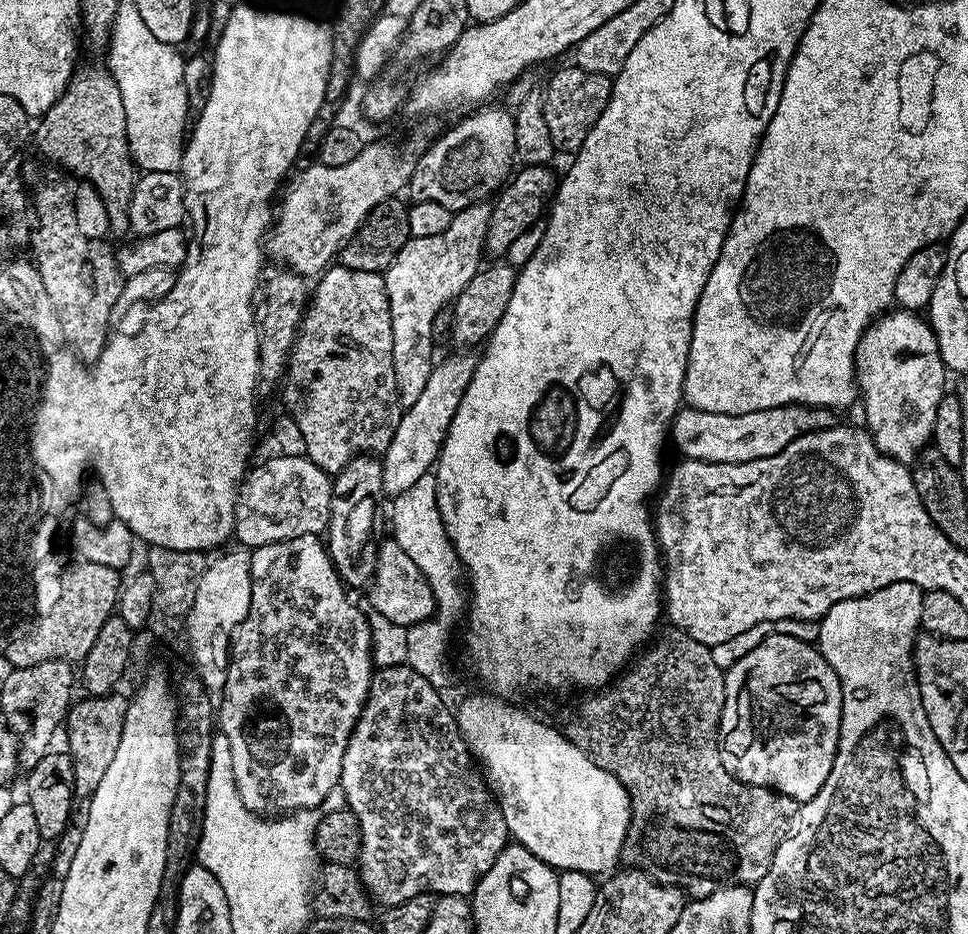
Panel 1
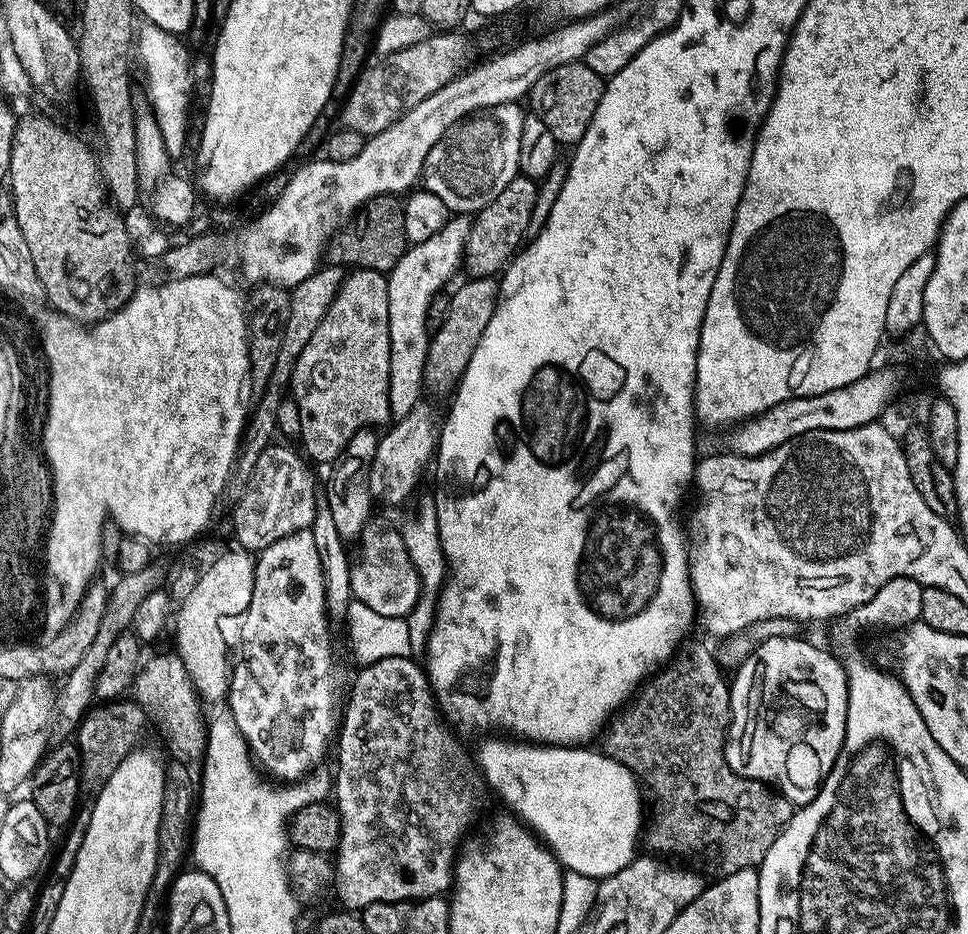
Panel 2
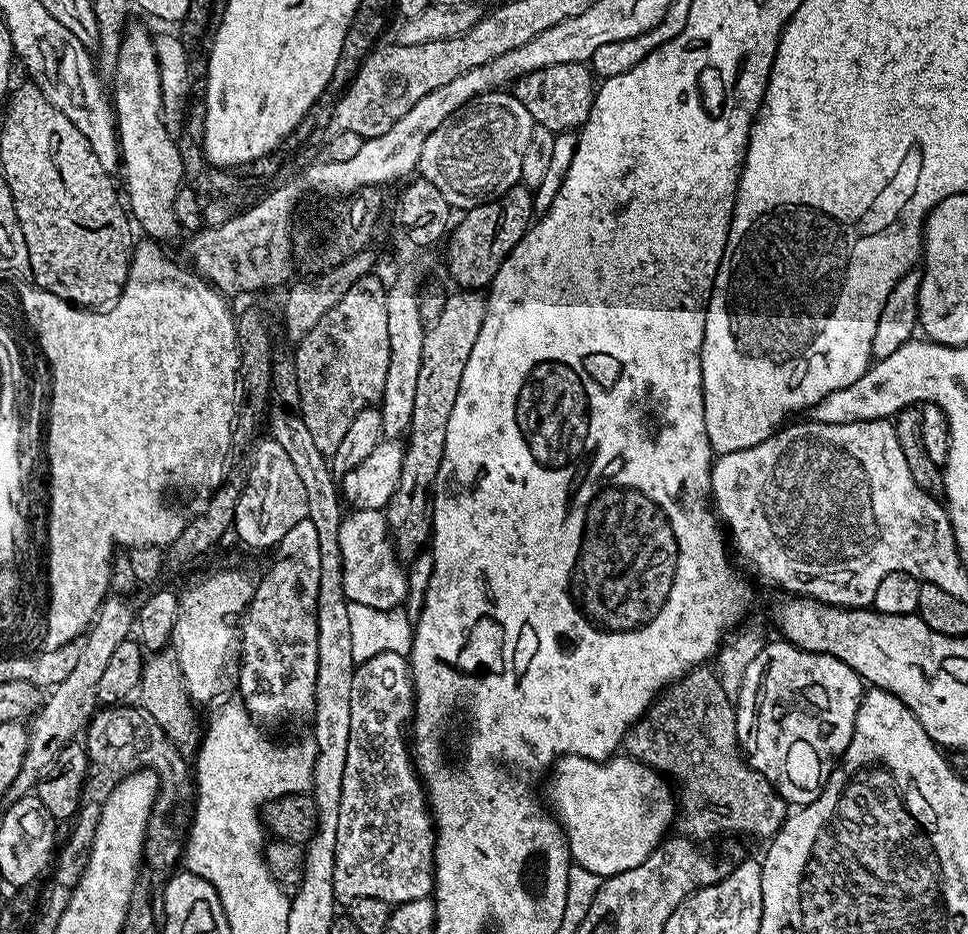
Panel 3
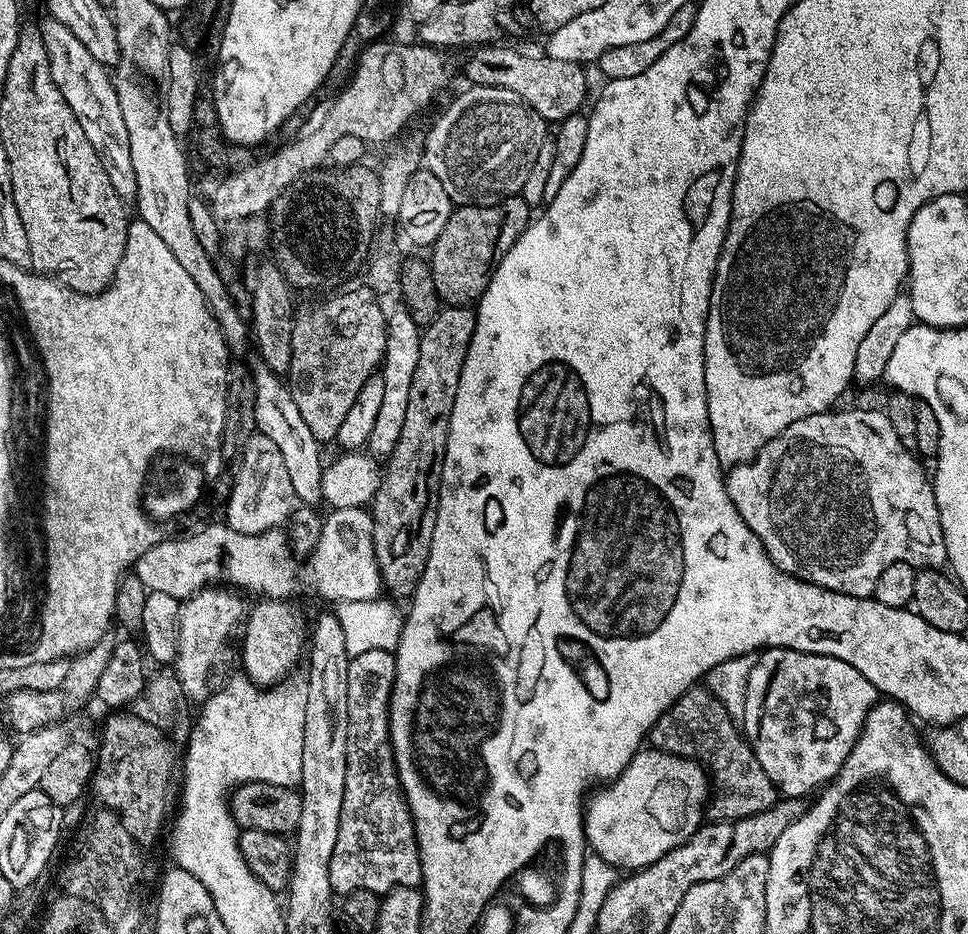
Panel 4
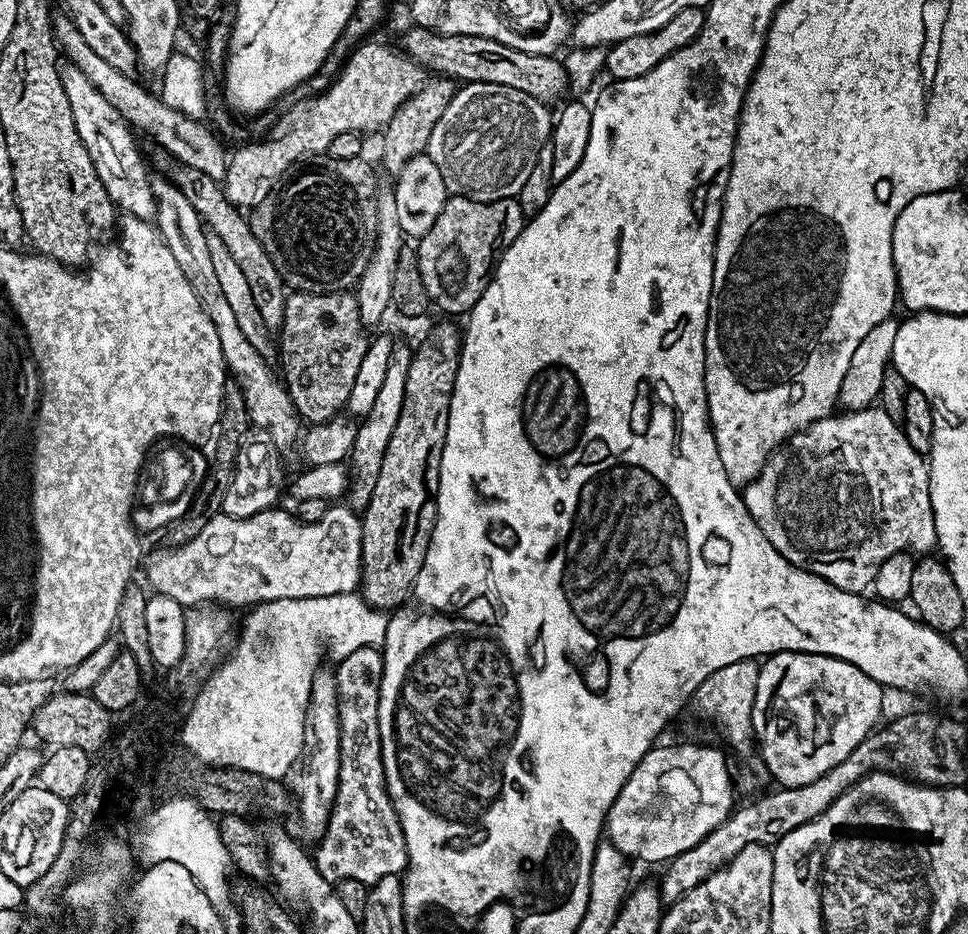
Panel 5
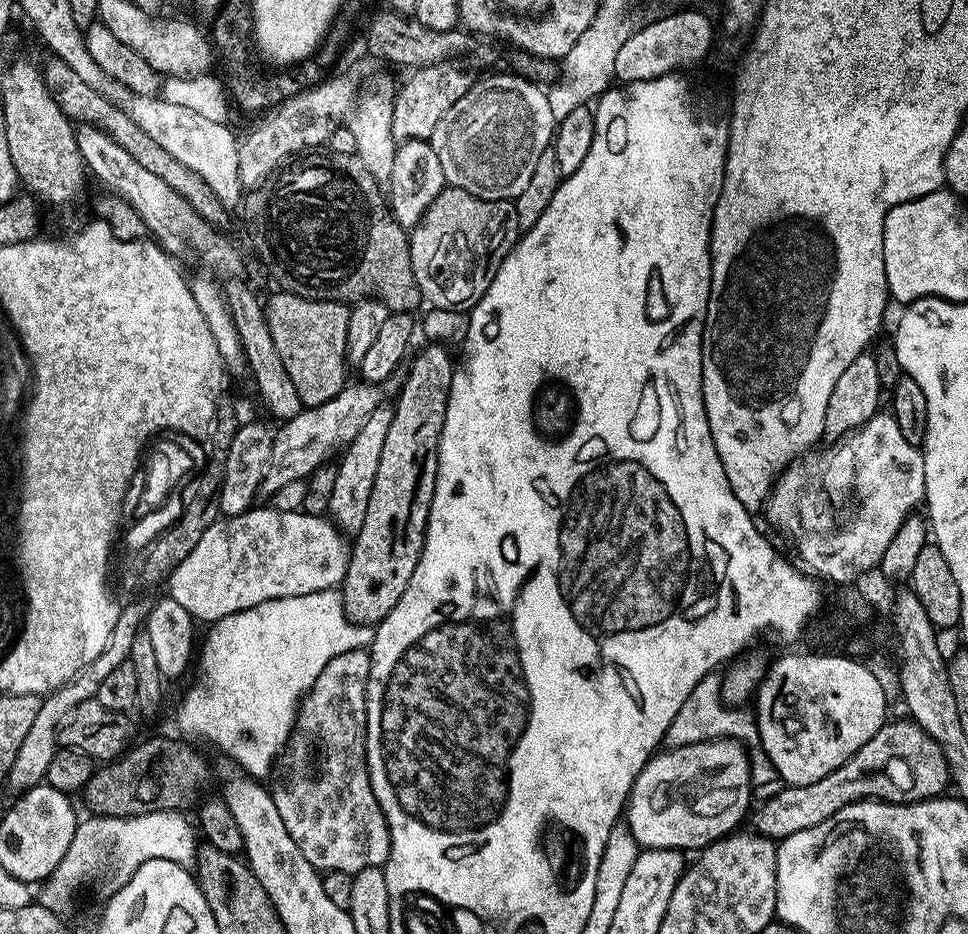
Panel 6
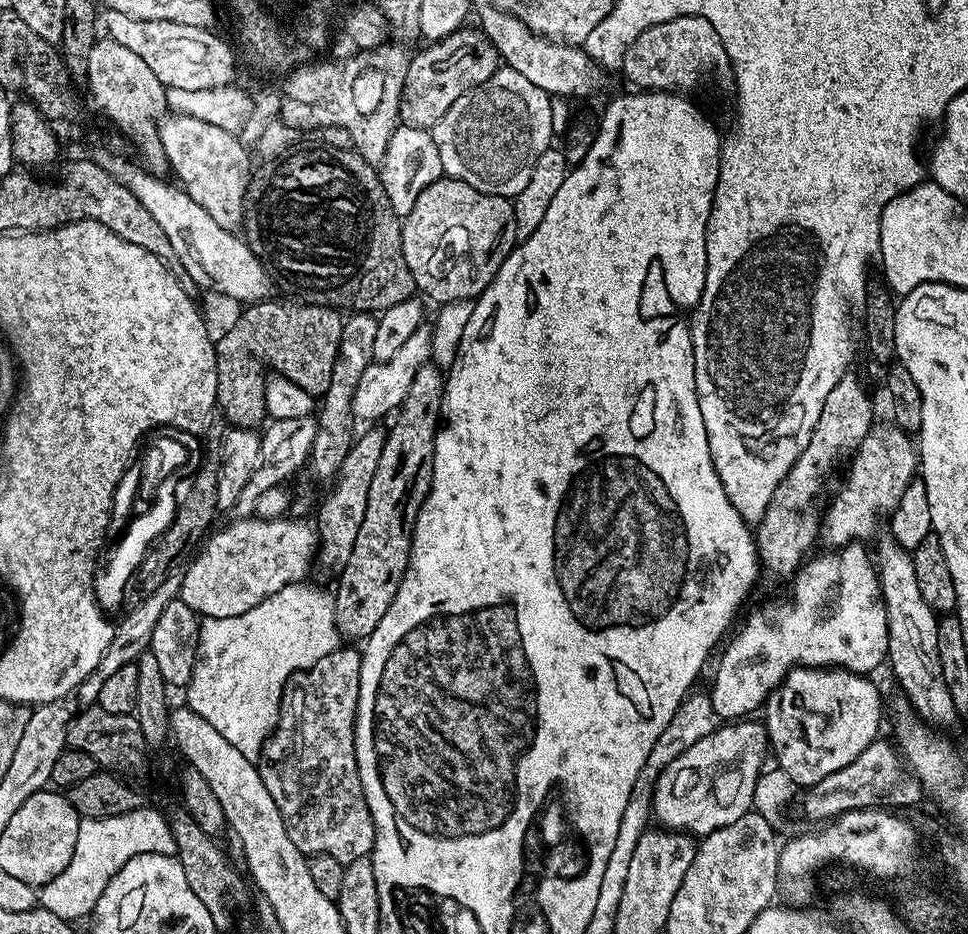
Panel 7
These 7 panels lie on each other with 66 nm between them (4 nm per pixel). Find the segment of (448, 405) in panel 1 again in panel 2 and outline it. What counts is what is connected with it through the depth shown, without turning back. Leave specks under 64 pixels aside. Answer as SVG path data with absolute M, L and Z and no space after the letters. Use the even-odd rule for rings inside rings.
M426 402L416 404L414 410L400 420L396 420L376 443L375 460L368 475L368 491L373 499L380 499L392 506L402 503L418 484L420 474L433 459L439 445L438 416Z

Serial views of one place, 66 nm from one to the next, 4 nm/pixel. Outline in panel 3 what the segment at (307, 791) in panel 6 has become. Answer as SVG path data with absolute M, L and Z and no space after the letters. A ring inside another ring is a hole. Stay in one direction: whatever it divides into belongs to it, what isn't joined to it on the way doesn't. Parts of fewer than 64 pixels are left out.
M374 654L374 658L361 660L356 665L350 686L350 742L346 754L346 770L342 774L342 802L338 810L338 834L334 854L334 894L341 905L350 906L360 898L382 898L390 905L405 904L415 900L426 900L433 895L436 879L436 830L428 806L424 785L410 759L410 744L406 739L406 729L414 715L416 692L412 689L412 666L408 656L402 654Z

